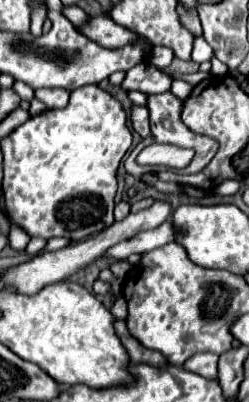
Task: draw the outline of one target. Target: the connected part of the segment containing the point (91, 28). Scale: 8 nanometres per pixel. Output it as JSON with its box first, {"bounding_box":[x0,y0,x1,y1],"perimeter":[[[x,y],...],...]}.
{"bounding_box":[81,16,139,48],"perimeter":[[[95,16],[91,18],[83,28],[81,32],[91,38],[93,42],[97,42],[99,46],[103,48],[123,48],[127,44],[135,44],[139,40],[139,36],[119,24],[115,24],[111,18],[107,16]]]}

